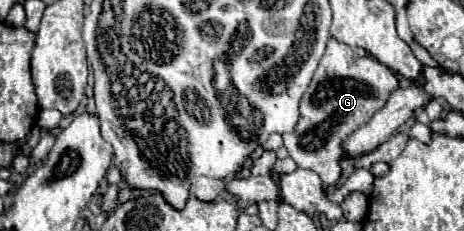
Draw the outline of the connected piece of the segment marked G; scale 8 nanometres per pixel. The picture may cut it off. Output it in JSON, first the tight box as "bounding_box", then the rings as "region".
{"bounding_box":[283,36,399,188],"region":[[[331,36],[325,54],[313,74],[313,80],[301,98],[299,122],[293,130],[295,134],[283,134],[283,144],[289,156],[299,168],[309,168],[317,172],[323,180],[323,186],[331,188],[341,174],[341,142],[359,126],[369,122],[369,118],[385,106],[389,92],[395,88],[399,88],[397,76],[385,64],[371,56],[359,58],[351,46]]]}

